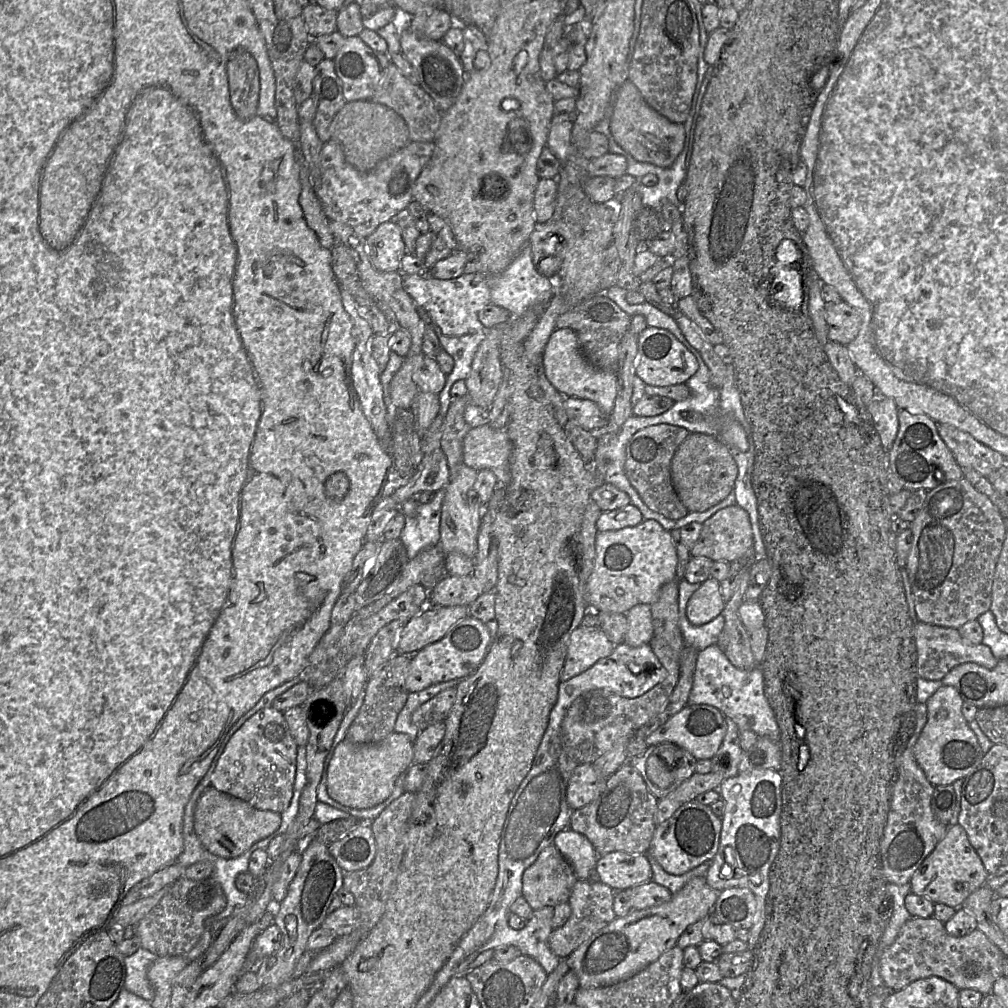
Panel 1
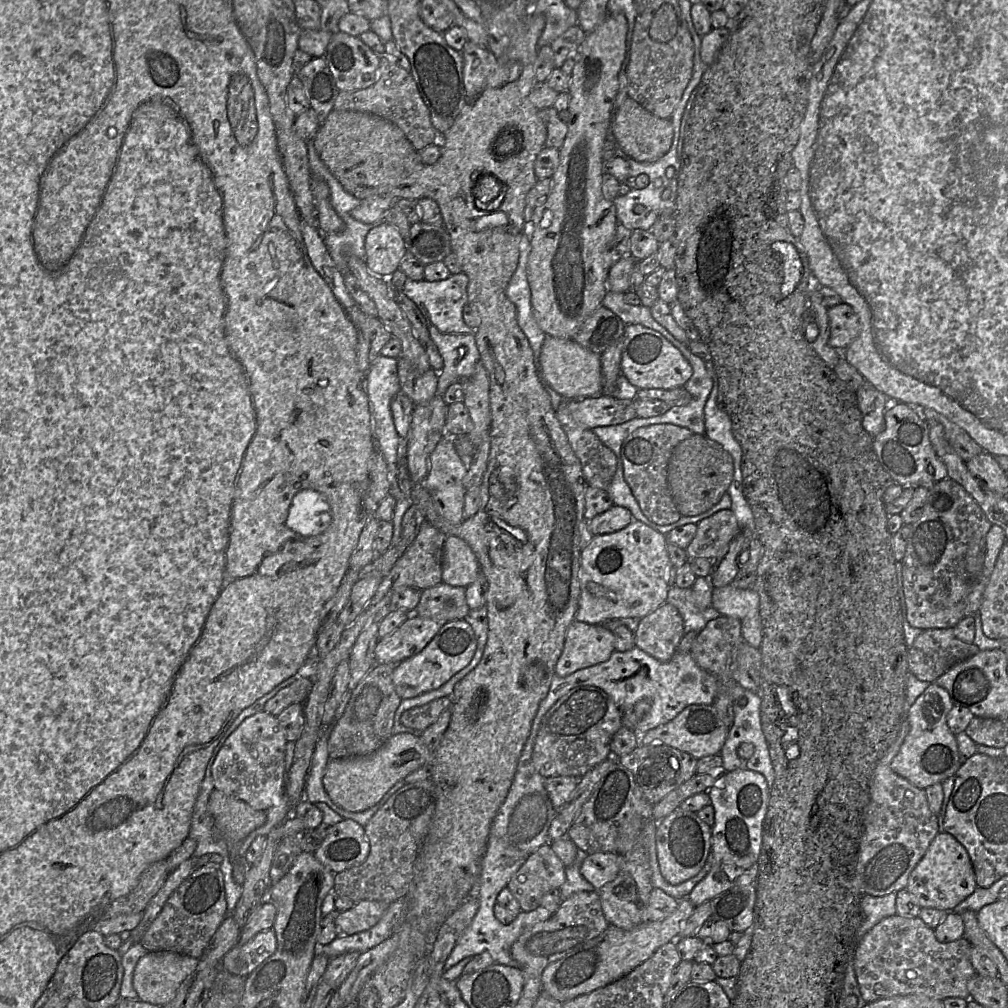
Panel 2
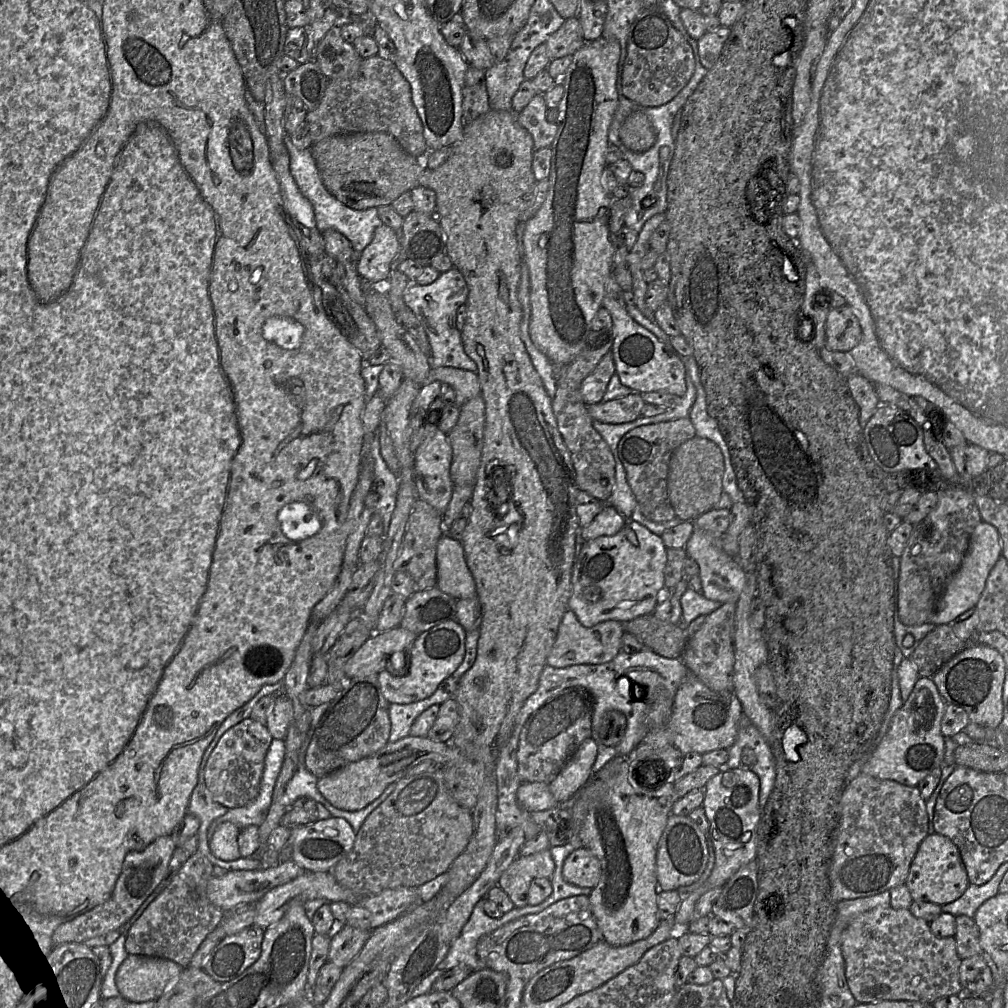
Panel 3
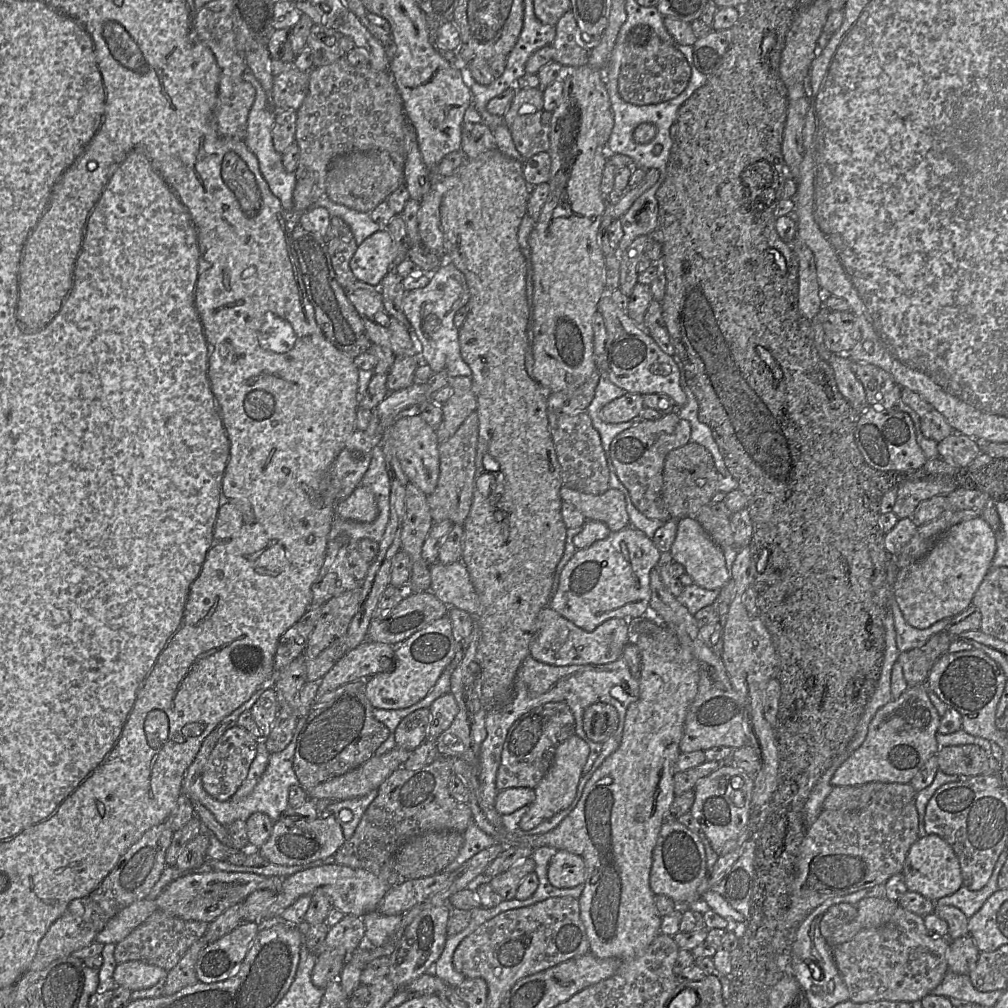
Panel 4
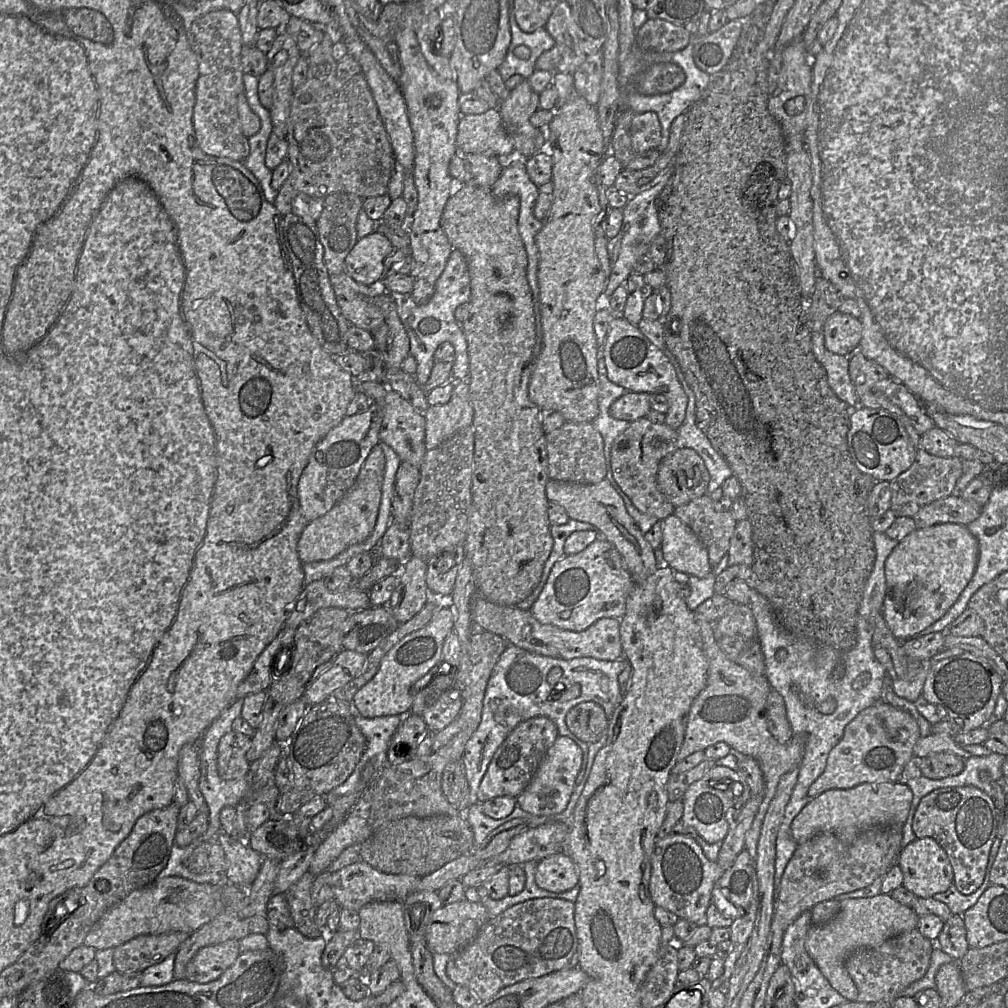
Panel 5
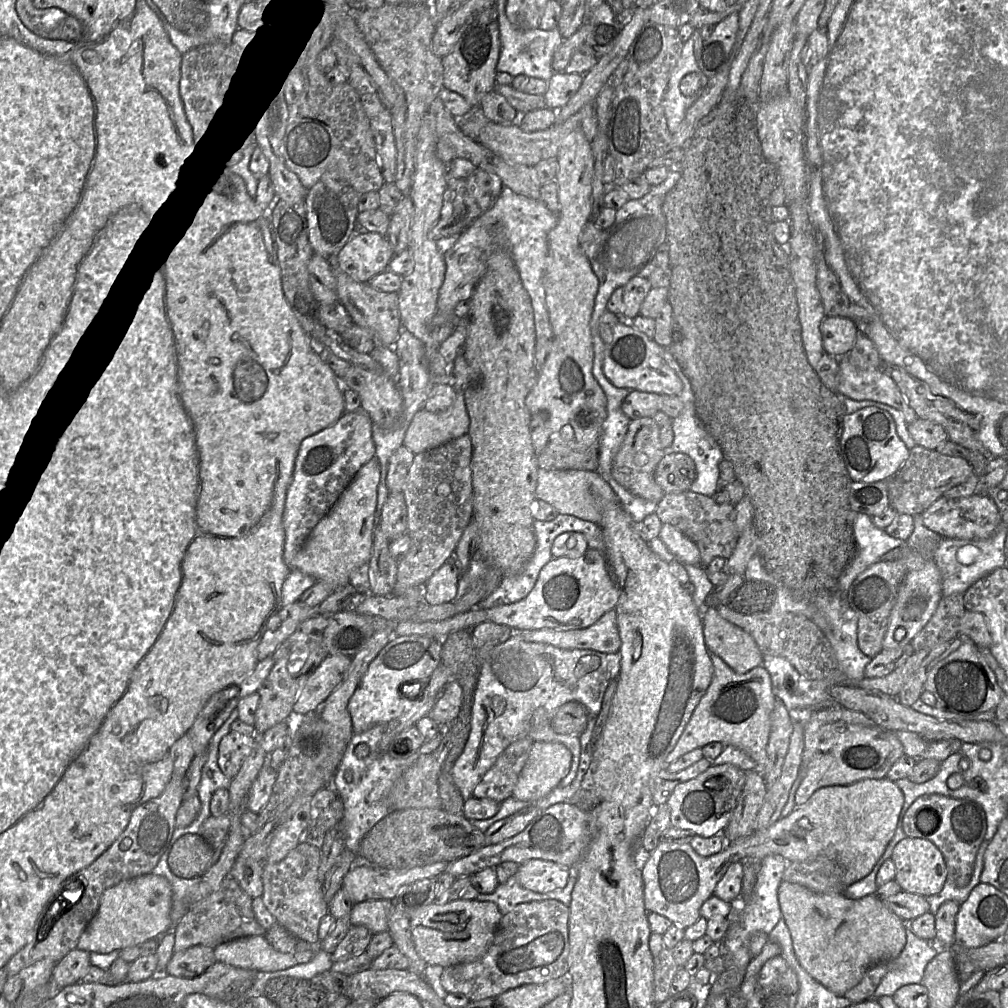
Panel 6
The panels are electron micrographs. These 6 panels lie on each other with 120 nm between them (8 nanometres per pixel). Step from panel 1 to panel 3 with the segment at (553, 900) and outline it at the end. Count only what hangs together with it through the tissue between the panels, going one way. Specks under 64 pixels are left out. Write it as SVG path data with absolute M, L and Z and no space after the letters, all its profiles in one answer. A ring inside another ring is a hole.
M548 849L518 856L503 872L497 885L507 893L516 907L529 905L527 892L534 879L550 879L555 871L555 862Z

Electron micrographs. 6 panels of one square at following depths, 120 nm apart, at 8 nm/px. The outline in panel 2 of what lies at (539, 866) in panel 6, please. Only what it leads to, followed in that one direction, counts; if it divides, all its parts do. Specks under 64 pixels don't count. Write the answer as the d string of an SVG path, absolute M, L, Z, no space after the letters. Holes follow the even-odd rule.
M607 852L593 853L587 855L581 863L580 873L598 890L617 877L622 864L622 855Z

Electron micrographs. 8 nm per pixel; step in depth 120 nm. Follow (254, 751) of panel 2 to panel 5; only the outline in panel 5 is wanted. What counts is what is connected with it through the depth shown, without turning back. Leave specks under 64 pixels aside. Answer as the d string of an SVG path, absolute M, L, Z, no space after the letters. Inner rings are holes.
M234 730L220 739L217 768L222 779L233 780L247 775L250 763L246 759L246 753L251 747L251 742L249 736Z

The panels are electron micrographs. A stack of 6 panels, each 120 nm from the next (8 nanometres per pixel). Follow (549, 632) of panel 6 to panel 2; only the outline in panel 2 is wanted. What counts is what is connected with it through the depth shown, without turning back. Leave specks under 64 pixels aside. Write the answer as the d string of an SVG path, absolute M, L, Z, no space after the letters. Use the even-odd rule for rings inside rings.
M447 536L443 547L442 582L467 588L479 574L480 566L470 546L456 536ZM574 620L567 632L555 674L565 677L578 670L607 661L615 651L613 631L602 625Z

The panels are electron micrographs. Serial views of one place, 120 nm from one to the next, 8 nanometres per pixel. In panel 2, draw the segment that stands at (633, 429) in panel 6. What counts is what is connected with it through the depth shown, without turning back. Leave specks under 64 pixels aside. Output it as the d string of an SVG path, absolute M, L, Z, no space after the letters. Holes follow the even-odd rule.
M656 424L636 429L622 443L621 457L624 466L625 481L629 485L644 515L655 524L670 525L682 517L676 508L669 489L668 465L675 447L692 435L693 432L688 428L672 424Z

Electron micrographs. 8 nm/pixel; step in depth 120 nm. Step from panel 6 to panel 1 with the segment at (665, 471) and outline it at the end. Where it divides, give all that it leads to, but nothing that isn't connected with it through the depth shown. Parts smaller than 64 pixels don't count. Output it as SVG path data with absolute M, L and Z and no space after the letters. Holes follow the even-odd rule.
M690 434L677 449L671 463L674 489L690 513L703 512L725 500L732 493L738 467L731 450L717 437Z

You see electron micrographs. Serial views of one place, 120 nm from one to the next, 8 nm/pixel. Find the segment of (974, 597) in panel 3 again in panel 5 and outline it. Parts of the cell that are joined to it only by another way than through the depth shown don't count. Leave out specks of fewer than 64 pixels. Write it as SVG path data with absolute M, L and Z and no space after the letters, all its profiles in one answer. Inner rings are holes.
M941 523L918 528L900 541L885 563L886 593L882 614L893 636L900 641L906 641L918 636L938 621L956 602L970 582L978 557L977 539L967 526L960 524Z

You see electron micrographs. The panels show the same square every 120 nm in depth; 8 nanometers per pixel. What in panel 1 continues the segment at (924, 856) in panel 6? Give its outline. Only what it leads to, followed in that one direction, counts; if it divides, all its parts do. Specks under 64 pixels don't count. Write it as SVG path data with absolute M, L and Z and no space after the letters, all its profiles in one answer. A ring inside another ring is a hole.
M954 824L948 827L943 839L922 862L909 881L911 893L924 897L934 904L960 908L964 900L984 885L989 875L981 858L969 842L965 830Z

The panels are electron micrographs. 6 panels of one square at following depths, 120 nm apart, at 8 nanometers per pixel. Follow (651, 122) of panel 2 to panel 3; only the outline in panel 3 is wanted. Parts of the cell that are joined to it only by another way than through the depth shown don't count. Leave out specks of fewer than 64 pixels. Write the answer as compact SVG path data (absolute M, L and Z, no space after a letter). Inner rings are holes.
M639 111L631 113L619 129L619 137L626 148L645 152L656 142L656 131L648 117Z

